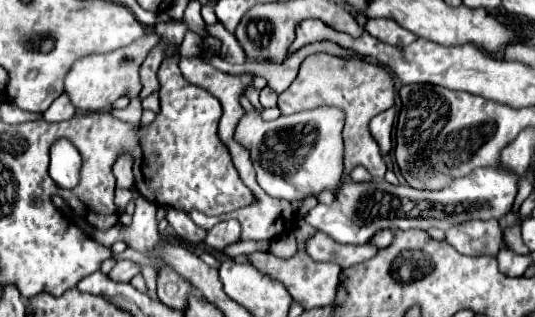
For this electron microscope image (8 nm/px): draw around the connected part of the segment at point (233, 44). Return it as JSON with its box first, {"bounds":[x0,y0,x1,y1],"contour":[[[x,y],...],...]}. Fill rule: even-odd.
{"bounds":[206,23,245,64],"contour":[[[221,23],[206,25],[209,35],[217,37],[221,42],[220,56],[231,64],[244,64],[245,53],[235,35],[228,32]]]}

